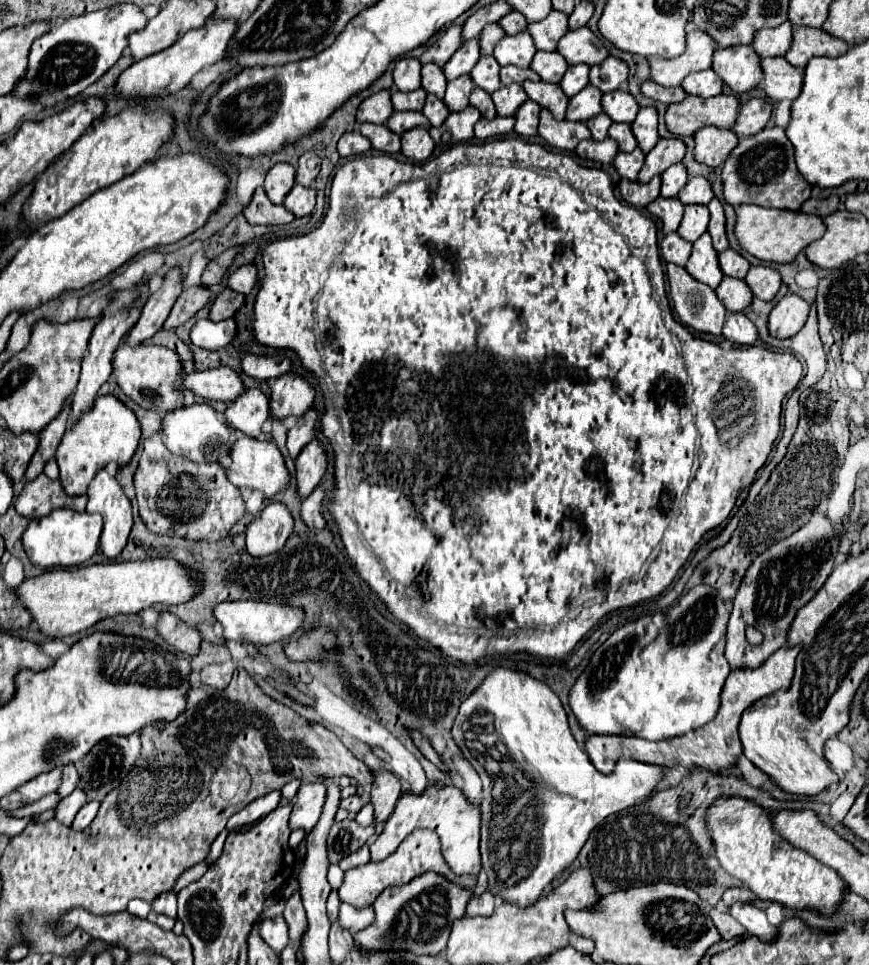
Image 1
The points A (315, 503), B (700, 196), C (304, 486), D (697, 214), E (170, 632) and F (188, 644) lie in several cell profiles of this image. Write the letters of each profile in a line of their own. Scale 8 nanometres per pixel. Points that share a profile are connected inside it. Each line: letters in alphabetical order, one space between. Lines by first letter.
A
B
C
D
E F

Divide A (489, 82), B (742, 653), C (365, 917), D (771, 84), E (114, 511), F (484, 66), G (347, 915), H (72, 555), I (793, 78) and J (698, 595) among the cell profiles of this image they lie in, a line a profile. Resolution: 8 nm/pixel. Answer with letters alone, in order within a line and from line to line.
A F
B
C G
D I
E
H
J

